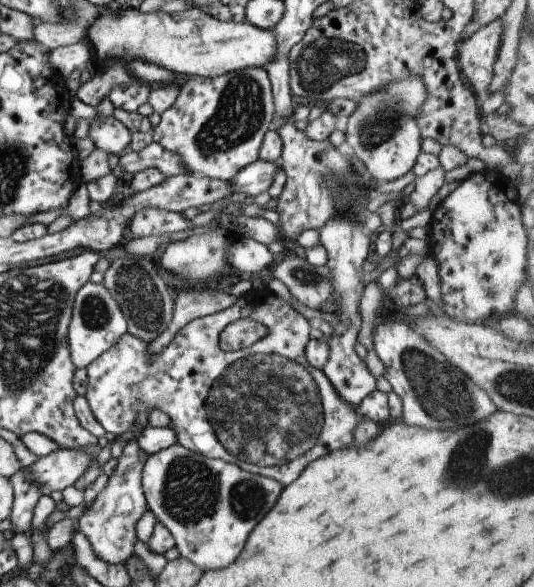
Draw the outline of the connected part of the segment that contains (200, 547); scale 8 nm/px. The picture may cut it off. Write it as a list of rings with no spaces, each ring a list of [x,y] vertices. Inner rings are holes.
[[[177,443],[148,456],[142,471],[142,488],[149,510],[175,537],[180,556],[189,559],[203,571],[211,571],[225,569],[239,557],[247,535],[255,529],[261,517],[271,511],[284,485],[276,479],[247,472],[223,459],[205,457]]]

